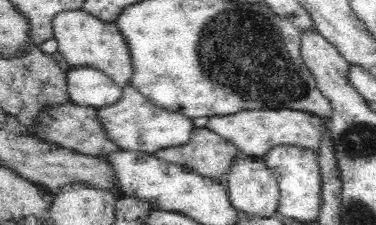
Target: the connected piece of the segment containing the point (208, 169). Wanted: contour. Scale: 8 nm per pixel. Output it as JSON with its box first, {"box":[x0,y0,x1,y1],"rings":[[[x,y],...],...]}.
{"box":[153,127,240,184],"rings":[[[204,127],[195,128],[186,146],[161,150],[153,155],[218,184],[225,181],[228,169],[240,152],[230,142]]]}

